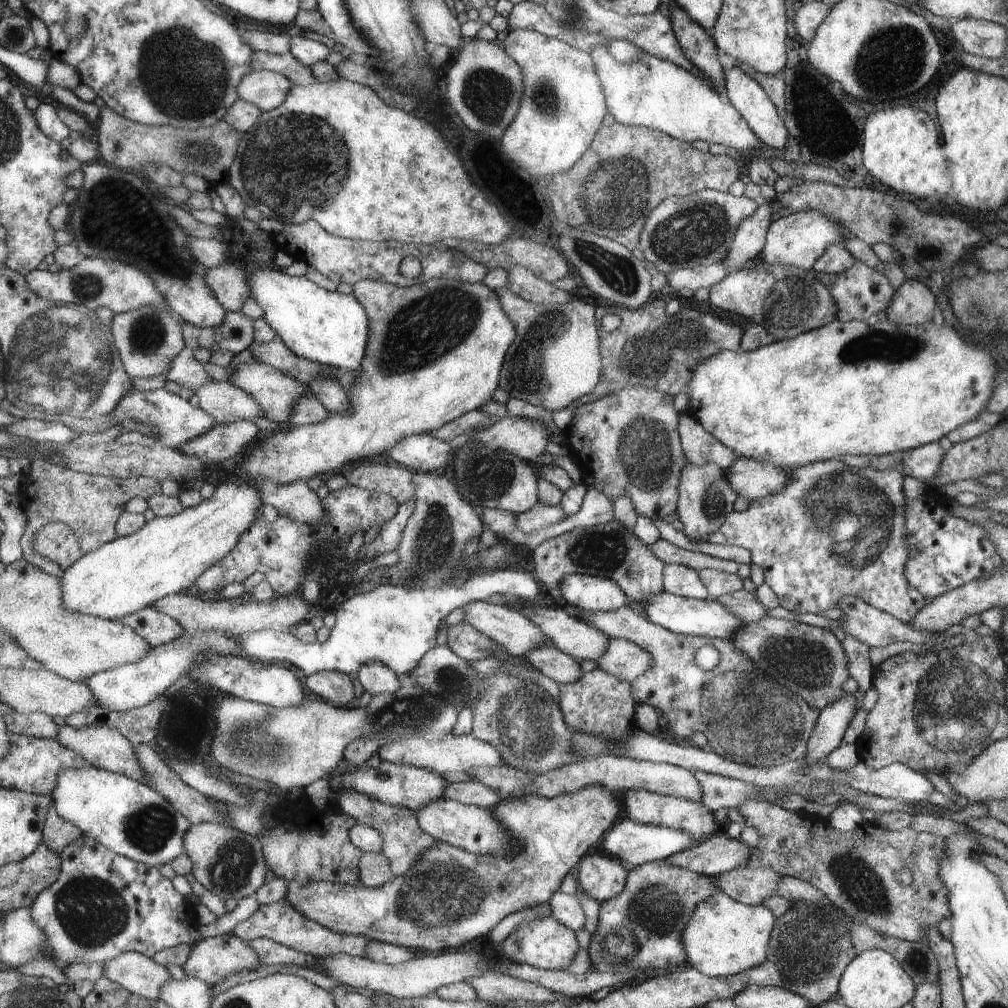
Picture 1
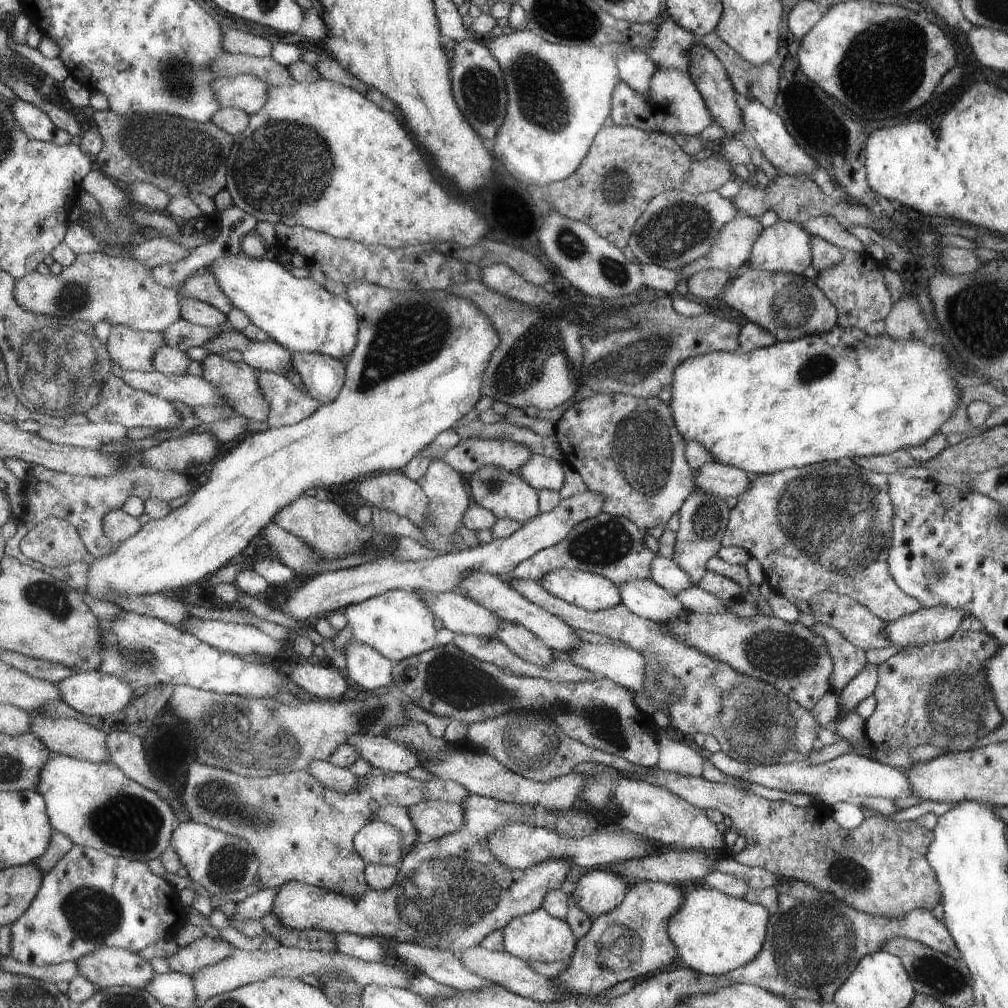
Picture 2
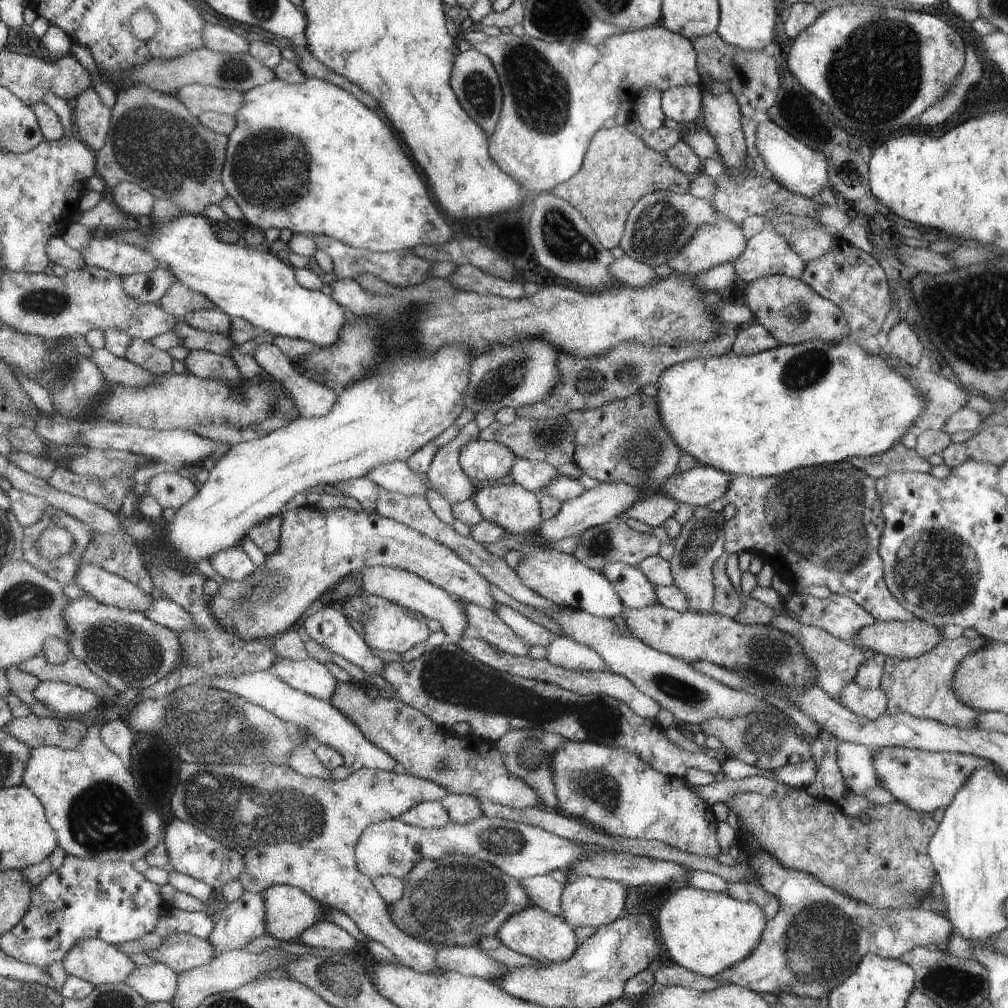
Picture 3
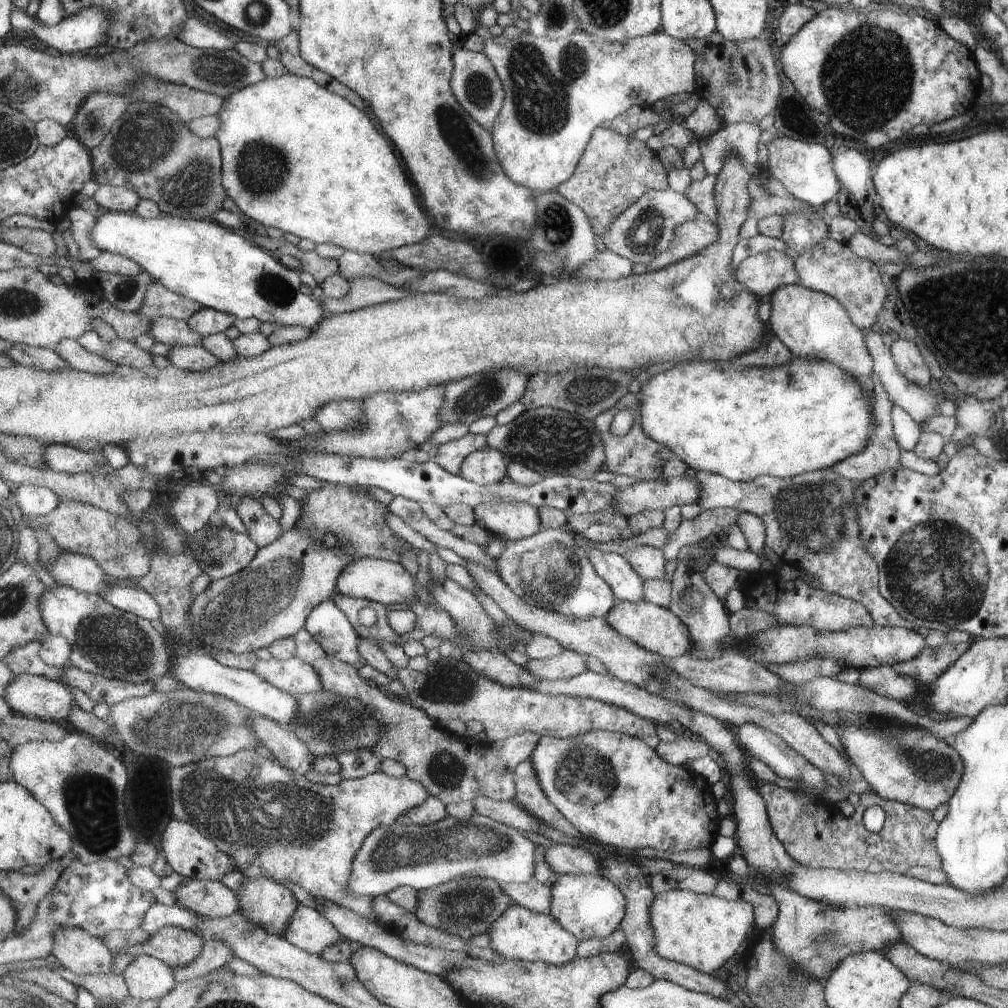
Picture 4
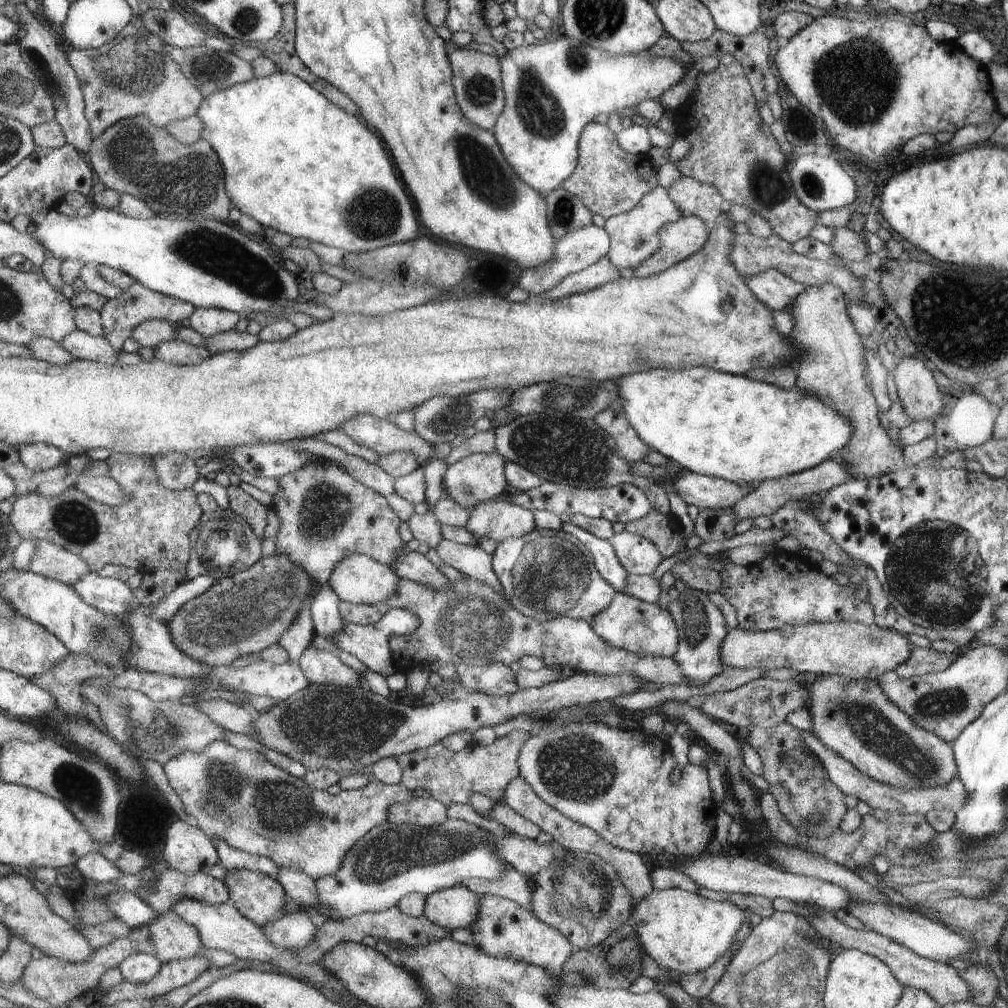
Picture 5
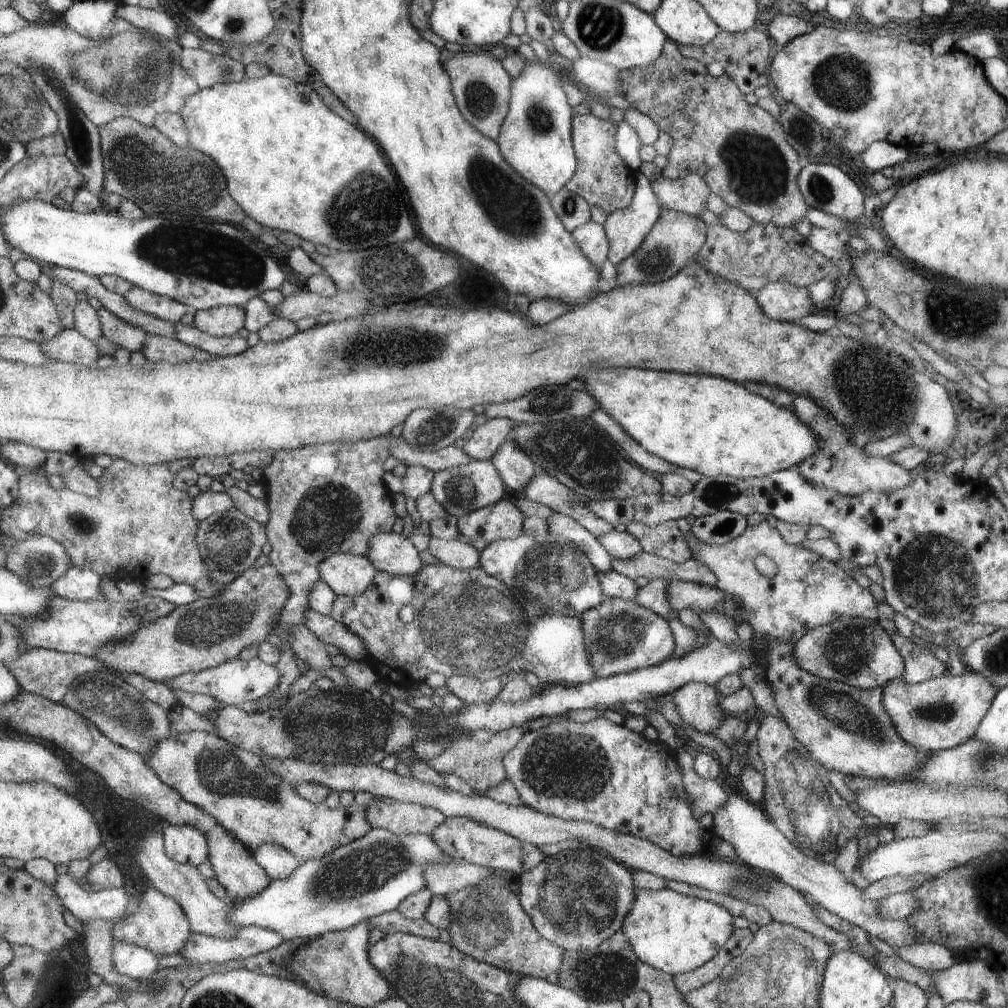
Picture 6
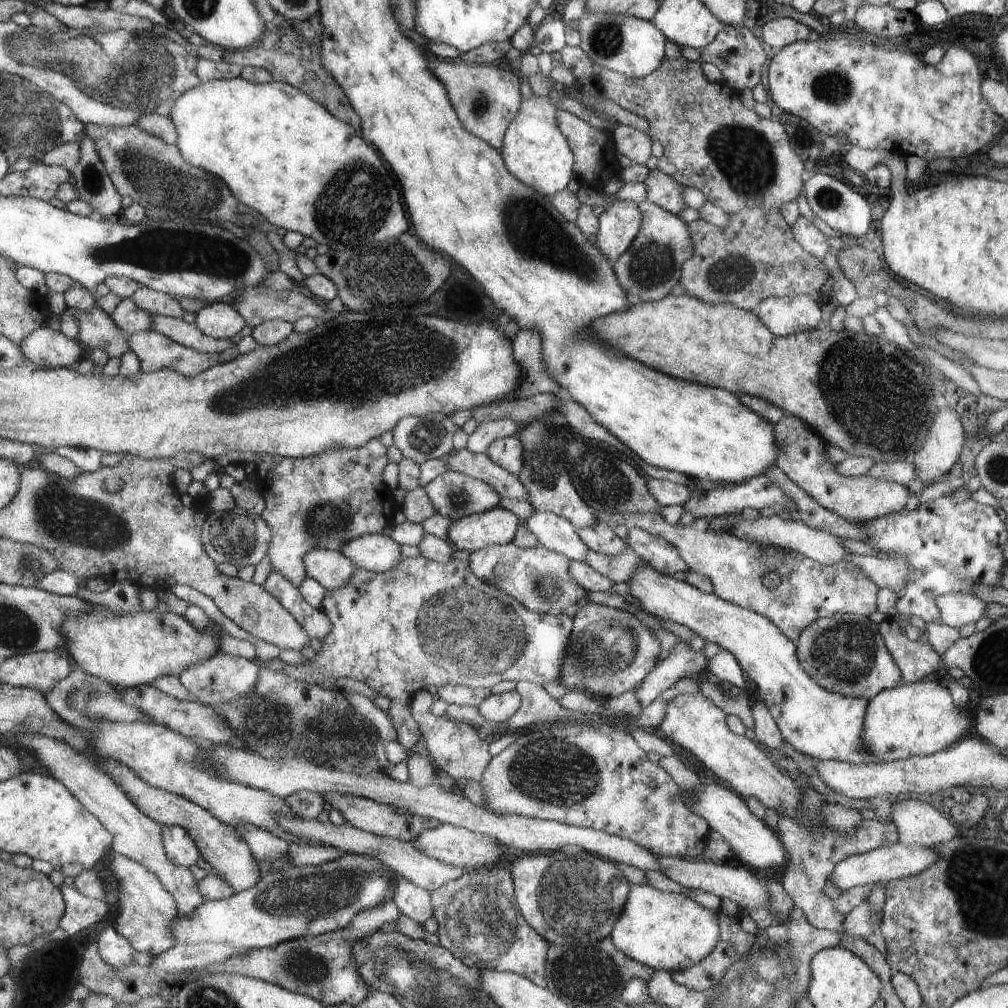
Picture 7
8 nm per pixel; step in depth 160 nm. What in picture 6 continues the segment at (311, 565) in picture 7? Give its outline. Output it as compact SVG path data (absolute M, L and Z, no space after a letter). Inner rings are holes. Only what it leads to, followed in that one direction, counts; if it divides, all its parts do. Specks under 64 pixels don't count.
M333 553L320 564L323 579L338 594L346 597L367 593L375 585L378 568L368 556Z

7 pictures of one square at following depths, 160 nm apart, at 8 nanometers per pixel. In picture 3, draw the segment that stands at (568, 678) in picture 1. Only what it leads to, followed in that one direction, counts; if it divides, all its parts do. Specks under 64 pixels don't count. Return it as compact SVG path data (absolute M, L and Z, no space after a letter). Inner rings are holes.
M457 598L457 600L467 616L467 625L460 639L481 639L510 655L525 656L527 654L530 646L519 640L517 634L505 625L491 609L463 599Z

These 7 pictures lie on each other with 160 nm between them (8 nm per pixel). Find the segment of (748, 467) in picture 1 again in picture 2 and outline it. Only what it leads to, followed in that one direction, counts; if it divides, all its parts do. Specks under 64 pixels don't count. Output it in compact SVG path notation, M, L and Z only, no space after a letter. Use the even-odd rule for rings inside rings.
M709 461L698 468L694 478L694 490L721 498L736 497L747 490L753 478L753 474L737 467L721 464L719 461Z

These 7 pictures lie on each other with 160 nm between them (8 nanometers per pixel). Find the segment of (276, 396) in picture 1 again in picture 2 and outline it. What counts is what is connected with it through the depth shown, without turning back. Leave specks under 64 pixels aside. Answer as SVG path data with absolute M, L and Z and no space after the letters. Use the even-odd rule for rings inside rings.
M210 353L201 361L201 366L203 368L201 377L218 388L226 404L233 407L236 414L244 416L245 419L268 420L270 404L261 392L259 371L247 364L247 361L232 362L217 353Z

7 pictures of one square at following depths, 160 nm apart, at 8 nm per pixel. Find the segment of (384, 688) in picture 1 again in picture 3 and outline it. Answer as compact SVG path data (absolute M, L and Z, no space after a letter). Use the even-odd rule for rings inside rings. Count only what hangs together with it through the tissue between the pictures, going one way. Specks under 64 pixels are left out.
M328 603L325 606L317 606L304 618L302 624L304 624L310 639L316 640L319 644L323 643L335 654L360 667L366 674L381 676L386 663L373 654L373 650L369 648L366 640L361 638L359 632L349 624L349 617L341 610L339 605Z

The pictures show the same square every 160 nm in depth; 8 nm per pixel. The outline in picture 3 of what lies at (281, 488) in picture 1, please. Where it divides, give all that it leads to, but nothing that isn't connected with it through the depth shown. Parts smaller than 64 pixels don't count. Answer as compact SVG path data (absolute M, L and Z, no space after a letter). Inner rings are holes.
M305 505L290 509L282 514L282 535L280 549L268 555L268 561L256 566L255 573L243 581L226 581L209 598L208 609L219 628L237 634L246 641L270 641L291 628L297 628L304 618L319 606L319 598L329 593L341 580L355 571L383 565L417 573L449 595L493 610L495 603L488 592L489 583L475 568L461 559L449 547L435 542L406 524L377 514L359 513L355 510L336 507L325 512L316 506Z

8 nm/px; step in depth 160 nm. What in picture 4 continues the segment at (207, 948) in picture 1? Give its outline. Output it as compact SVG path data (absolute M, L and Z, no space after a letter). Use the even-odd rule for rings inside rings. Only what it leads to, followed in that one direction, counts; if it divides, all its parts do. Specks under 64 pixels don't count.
M164 926L159 932L154 932L148 939L127 947L123 951L112 951L115 958L119 955L141 957L149 955L157 957L169 966L184 967L196 961L204 949L207 940L197 931L178 926Z

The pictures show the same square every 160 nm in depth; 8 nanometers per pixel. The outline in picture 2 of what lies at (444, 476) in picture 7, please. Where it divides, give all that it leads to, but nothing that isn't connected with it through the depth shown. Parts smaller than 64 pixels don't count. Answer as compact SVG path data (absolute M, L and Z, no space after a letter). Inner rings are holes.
M460 438L453 448L435 459L469 476L487 465L515 473L529 457L531 451L521 443L505 439Z

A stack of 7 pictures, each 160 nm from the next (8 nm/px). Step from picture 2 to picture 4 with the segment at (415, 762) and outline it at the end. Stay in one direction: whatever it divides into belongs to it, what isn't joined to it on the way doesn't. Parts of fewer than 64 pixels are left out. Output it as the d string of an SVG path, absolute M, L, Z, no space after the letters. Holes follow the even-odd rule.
M169 642L169 646L170 670L175 680L182 686L227 697L241 705L245 705L259 715L269 717L271 720L285 726L297 716L297 707L300 707L300 696L289 694L273 686L253 671L225 666L201 649L188 649L185 645L179 645L174 649L171 642ZM359 749L356 751L342 751L336 756L342 764L339 773L342 779L360 779L364 776L380 771L382 760L373 751Z

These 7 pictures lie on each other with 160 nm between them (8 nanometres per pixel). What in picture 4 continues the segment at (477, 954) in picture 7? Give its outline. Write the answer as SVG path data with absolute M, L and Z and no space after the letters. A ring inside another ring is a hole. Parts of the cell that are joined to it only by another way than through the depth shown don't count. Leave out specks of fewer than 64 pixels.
M511 904L496 918L488 930L489 947L503 959L541 961L550 965L562 966L576 956L579 940L566 931L551 915L539 914L525 907Z

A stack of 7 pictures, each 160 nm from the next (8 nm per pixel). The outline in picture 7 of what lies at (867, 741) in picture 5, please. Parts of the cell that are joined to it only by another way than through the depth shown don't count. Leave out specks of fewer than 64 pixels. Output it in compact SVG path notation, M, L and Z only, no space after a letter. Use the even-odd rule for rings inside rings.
M650 565L638 566L628 578L628 596L653 617L685 625L698 636L698 642L709 641L727 649L755 682L757 696L771 711L776 725L794 750L819 760L875 762L864 750L863 722L868 700L845 697L819 686L800 666L796 643L763 615L725 602L713 592L705 593L689 583L662 575Z

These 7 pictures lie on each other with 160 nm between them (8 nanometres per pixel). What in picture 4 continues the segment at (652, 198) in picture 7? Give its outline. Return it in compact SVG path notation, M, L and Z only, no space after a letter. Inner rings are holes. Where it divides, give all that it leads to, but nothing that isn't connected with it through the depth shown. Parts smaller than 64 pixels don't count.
M705 175L698 181L692 181L689 189L685 190L684 197L695 204L698 214L707 222L716 222L716 202L714 198L715 175Z

